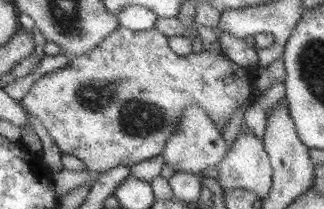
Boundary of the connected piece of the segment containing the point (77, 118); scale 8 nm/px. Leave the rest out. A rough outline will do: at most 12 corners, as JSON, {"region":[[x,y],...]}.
{"region":[[179,18],[117,27],[23,97],[89,173],[155,158],[198,104],[221,132],[256,68]]}

